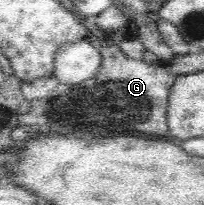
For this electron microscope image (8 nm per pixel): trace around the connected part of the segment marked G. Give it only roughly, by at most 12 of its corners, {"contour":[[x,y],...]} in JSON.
{"contour":[[99,47],[86,81],[24,100],[50,137],[166,135],[165,64]]}

